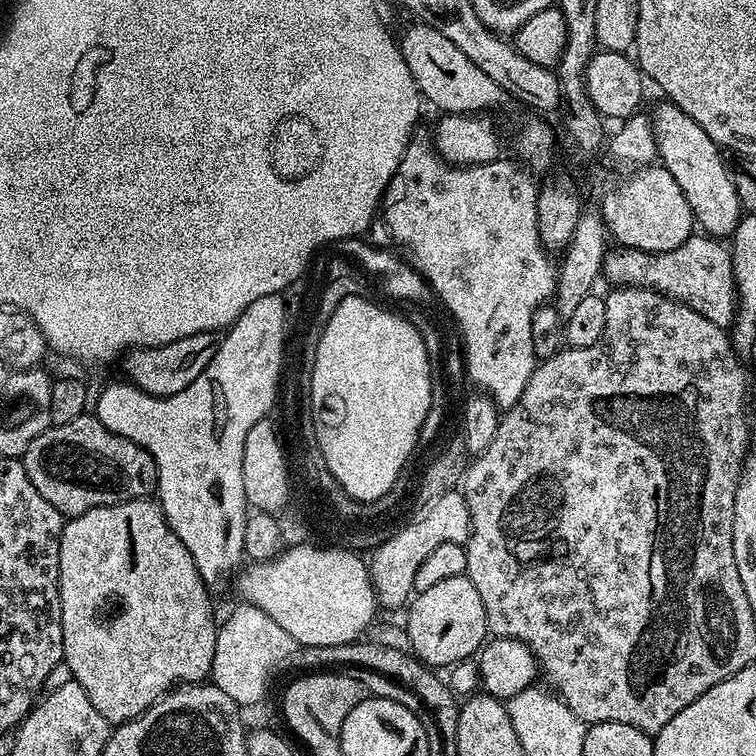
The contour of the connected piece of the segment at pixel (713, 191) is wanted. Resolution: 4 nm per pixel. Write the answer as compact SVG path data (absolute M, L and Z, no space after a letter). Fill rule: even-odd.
M661 102L650 112L650 119L659 163L670 170L670 174L674 174L674 182L682 186L686 202L690 202L693 221L699 227L701 224L704 227L701 229L713 238L731 237L740 221L742 209L720 145L714 143L710 134L706 134L706 130L702 130L690 114L678 110L678 106L673 104Z

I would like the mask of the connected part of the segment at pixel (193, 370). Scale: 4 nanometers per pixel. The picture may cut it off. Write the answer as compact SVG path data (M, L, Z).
M199 332L157 348L130 348L122 357L124 372L128 375L125 377L151 396L173 396L178 390L186 390L186 386L210 366L210 358L214 358L220 341L215 332Z

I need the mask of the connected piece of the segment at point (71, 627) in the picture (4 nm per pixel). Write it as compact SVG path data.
M155 499L131 500L121 504L111 504L90 510L81 516L73 516L65 523L64 532L60 536L60 553L58 554L58 570L60 571L60 617L62 618L62 642L64 643L63 663L72 671L72 679L77 680L86 690L86 698L94 702L94 710L106 718L109 725L119 726L128 720L141 716L150 705L155 704L161 696L171 692L181 684L195 684L203 681L211 673L214 662L214 646L218 620L212 617L212 600L210 590L202 582L198 574L198 566L194 558L190 558L190 550L182 546L178 534L166 522L164 511Z

